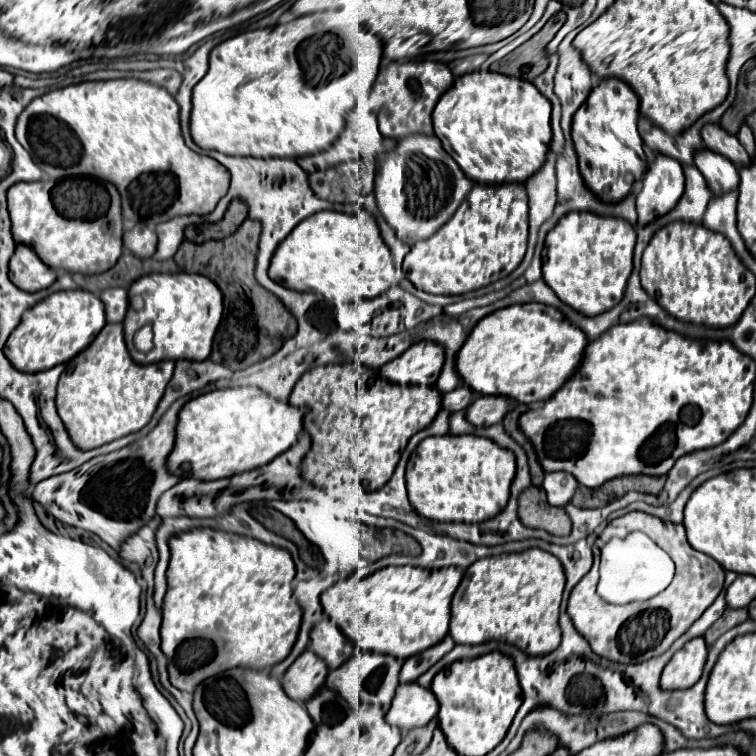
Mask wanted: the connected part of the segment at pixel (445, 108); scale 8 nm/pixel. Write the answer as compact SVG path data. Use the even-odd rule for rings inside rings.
M486 70L464 74L438 100L432 122L444 150L478 184L526 182L536 174L550 148L550 102L532 82Z

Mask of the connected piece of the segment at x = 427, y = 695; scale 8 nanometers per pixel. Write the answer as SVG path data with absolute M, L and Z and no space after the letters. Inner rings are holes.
M400 684L396 688L396 696L392 700L390 710L386 712L386 722L390 726L400 728L400 732L408 732L412 728L428 724L438 714L436 696L422 688L420 684Z

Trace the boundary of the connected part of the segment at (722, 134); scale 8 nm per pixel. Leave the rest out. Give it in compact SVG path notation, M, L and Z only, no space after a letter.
M706 124L702 128L702 140L704 140L704 146L708 150L726 156L736 168L744 168L744 166L748 166L752 162L752 158L746 154L746 150L738 142L738 138L728 134L718 124Z

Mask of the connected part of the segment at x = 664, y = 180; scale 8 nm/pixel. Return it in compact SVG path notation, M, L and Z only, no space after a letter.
M656 156L654 164L644 176L644 186L636 196L638 226L650 224L656 216L670 212L684 192L684 172L682 166L668 158Z

